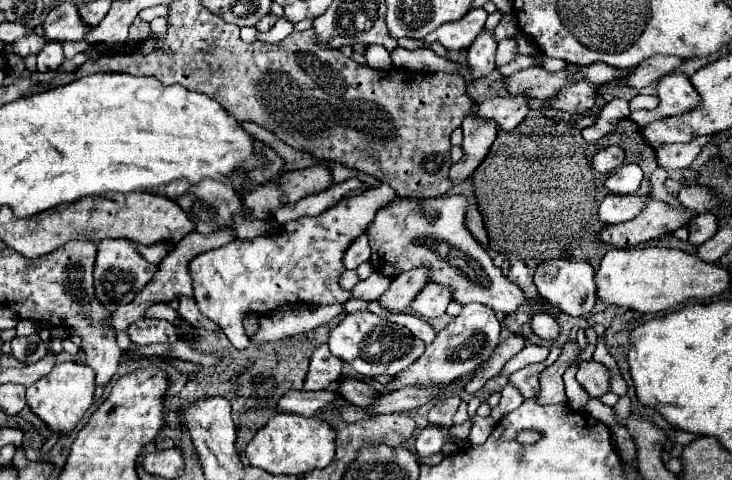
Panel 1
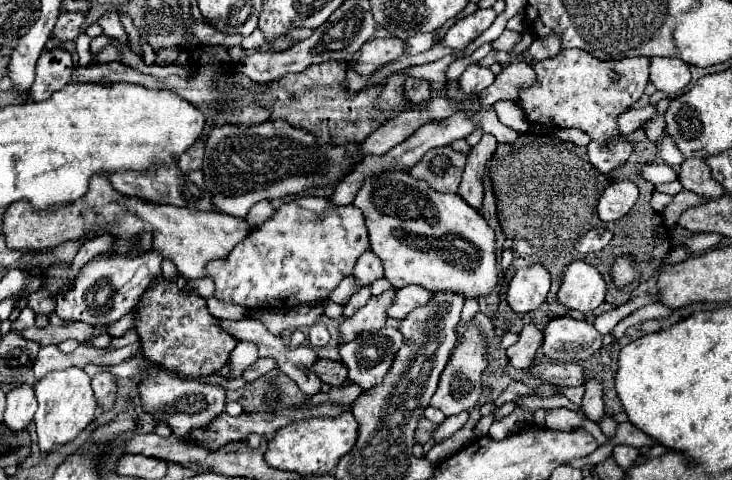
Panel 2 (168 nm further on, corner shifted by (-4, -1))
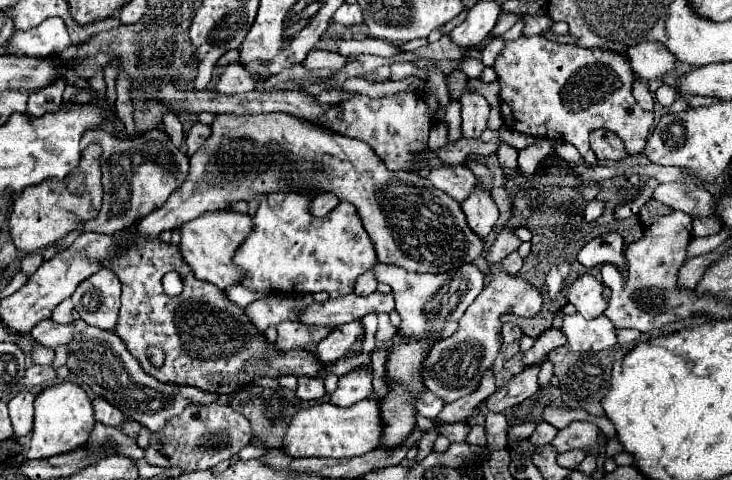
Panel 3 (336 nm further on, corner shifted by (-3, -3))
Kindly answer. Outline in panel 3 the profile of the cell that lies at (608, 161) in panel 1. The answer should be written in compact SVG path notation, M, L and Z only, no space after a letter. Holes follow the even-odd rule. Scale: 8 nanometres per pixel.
M519 36L517 40L505 42L503 50L493 62L493 70L499 82L499 100L503 126L515 132L523 132L535 138L547 140L565 140L571 142L587 164L593 164L597 158L589 148L589 134L597 128L613 130L625 144L629 154L639 154L645 146L653 124L653 112L645 112L633 98L633 70L625 56L607 52L607 50L589 50L577 44L559 44L543 36Z

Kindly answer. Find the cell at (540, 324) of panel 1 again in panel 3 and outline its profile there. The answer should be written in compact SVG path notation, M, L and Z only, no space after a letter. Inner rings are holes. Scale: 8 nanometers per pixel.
M581 314L565 316L561 330L567 336L567 348L571 352L603 350L617 344L617 328L605 316L593 320L585 320Z

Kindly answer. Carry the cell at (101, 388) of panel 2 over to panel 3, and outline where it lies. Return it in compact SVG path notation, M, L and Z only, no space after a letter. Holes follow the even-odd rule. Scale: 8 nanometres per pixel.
M103 398L93 400L93 410L95 410L97 422L101 422L105 426L121 426L121 422L125 420L123 414Z

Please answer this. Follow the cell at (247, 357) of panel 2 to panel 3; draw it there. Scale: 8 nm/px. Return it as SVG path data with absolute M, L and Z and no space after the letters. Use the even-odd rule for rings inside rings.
M87 326L83 332L75 332L67 342L65 366L77 376L81 384L87 384L97 396L117 406L125 418L135 420L153 432L161 430L165 426L165 420L179 416L187 404L211 404L213 400L217 400L217 394L207 394L193 386L157 382L157 378L143 372L143 368L135 362L117 334L109 330L97 330L93 326Z

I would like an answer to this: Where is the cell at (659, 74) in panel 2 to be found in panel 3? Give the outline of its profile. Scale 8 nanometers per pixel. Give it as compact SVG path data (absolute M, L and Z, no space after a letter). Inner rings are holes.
M639 42L627 50L627 58L633 66L633 72L643 80L661 78L667 72L675 70L677 64L669 50L665 50L659 42Z

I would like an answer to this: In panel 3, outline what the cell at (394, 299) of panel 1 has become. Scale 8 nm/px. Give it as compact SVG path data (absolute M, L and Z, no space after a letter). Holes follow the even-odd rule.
M349 322L349 324L341 324L337 326L325 340L321 340L315 348L315 356L317 362L321 362L323 366L337 362L341 356L345 356L345 352L351 348L351 344L361 336L363 328L361 322Z

